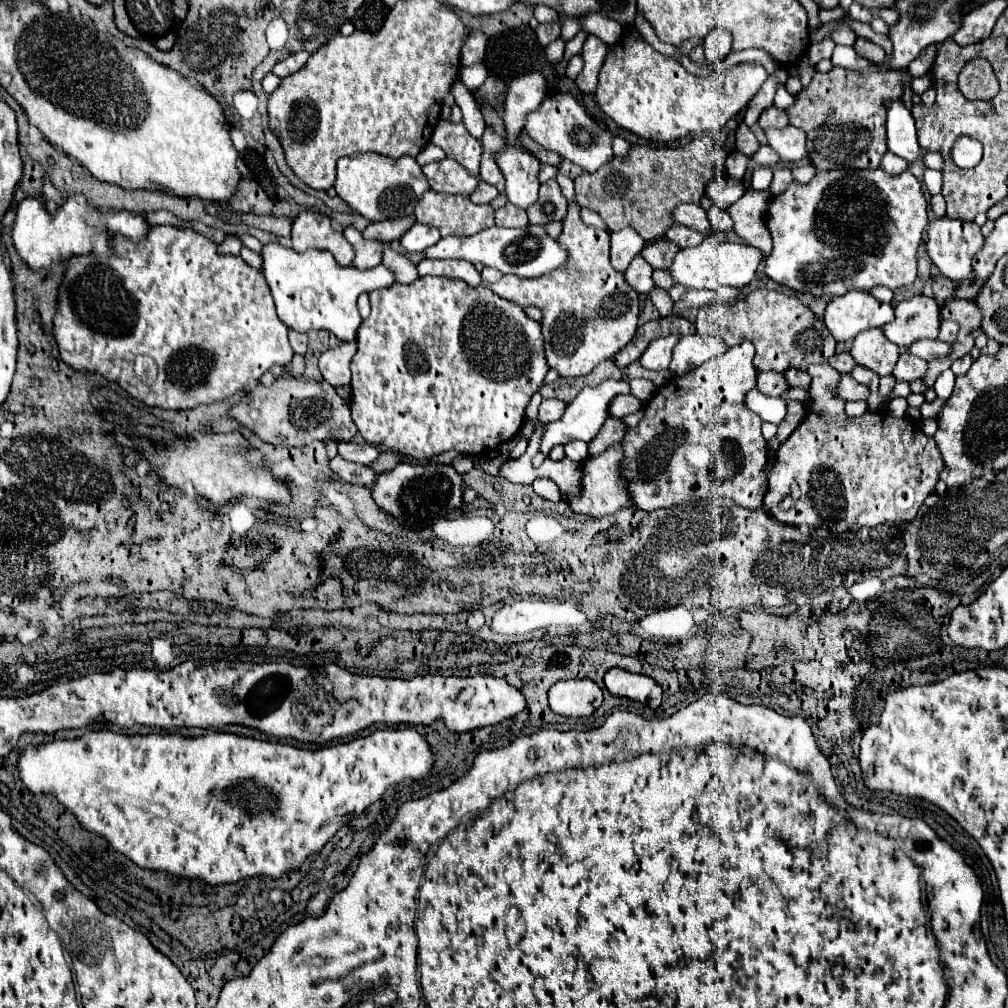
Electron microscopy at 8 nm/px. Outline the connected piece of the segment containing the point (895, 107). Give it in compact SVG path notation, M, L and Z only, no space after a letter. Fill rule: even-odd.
M885 101L887 119L887 149L895 155L913 161L921 159L923 149L917 143L917 131L915 131L915 119L907 105L903 101Z

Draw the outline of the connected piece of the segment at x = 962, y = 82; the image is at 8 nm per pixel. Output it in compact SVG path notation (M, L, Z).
M979 57L967 61L959 73L959 91L973 93L973 99L991 99L999 91L991 65Z

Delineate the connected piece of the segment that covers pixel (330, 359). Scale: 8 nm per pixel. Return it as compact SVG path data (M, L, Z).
M341 343L335 349L325 351L319 357L319 371L323 375L323 379L333 385L333 387L341 387L341 385L349 385L351 383L351 359L357 351L357 343Z

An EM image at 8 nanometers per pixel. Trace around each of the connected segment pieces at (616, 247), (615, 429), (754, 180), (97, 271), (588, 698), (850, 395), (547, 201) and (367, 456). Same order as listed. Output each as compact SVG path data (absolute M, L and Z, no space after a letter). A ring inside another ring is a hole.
M619 229L611 233L611 265L623 273L627 269L627 265L631 263L631 259L635 255L639 255L639 251L643 249L645 241L637 235L635 229Z
M609 417L605 427L601 427L601 433L597 433L597 437L589 443L589 457L605 451L607 445L611 445L611 443L613 445L619 443L623 439L623 435L625 435L625 425L619 419Z
M757 167L751 175L751 181L749 181L749 187L751 189L769 189L771 185L771 179L773 179L773 171L767 169L767 167Z
M153 225L141 243L117 233L111 239L111 255L69 257L57 299L53 335L61 361L75 371L97 373L117 383L149 407L193 409L201 403L231 397L253 387L271 365L289 365L293 357L287 339L289 327L277 317L263 273L245 265L241 257L219 255L217 243L189 227ZM137 355L155 359L159 373L153 385L135 377L133 363Z
M563 679L549 689L549 707L557 715L589 717L603 703L603 691L589 679Z
M843 373L835 393L843 401L865 401L869 395L869 389L865 389L865 385L859 385L857 381L853 381L853 377L849 373Z
M555 179L541 183L537 203L527 209L529 225L545 225L551 221L561 221L565 213L567 213L567 201L559 189L559 183Z
M339 441L337 443L337 455L353 461L353 463L361 463L361 465L369 465L379 457L379 449L375 449L369 443L349 443L349 441Z

